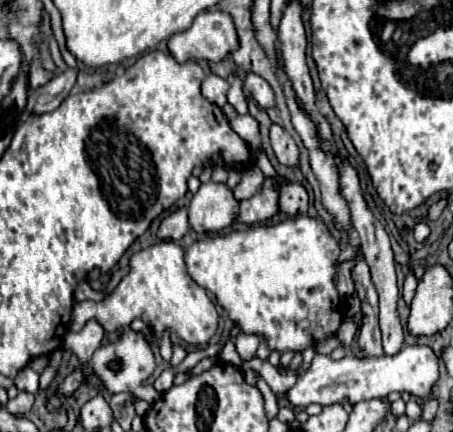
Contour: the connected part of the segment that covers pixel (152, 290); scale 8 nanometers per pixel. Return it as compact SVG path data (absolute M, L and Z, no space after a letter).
M175 242L153 244L131 256L131 272L119 282L119 286L103 302L77 302L73 306L71 330L79 332L85 322L97 320L105 332L127 330L135 318L141 318L147 326L147 340L153 346L161 344L165 330L177 334L185 344L205 346L217 332L217 310L207 290L197 286L185 268L183 248Z

